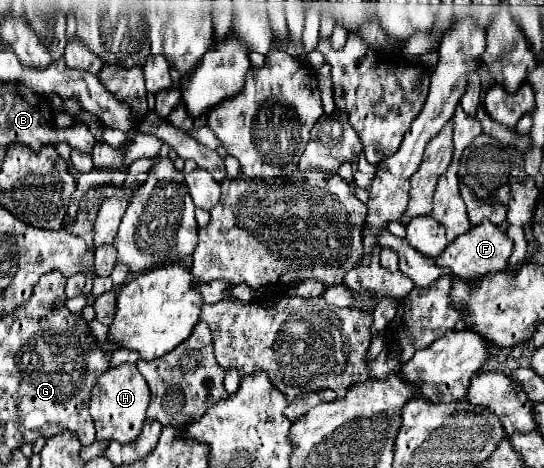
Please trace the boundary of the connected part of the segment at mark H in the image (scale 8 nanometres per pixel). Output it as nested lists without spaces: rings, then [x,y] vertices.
[[[121,364],[117,368],[109,368],[107,372],[103,372],[97,384],[93,386],[89,402],[89,414],[95,422],[97,440],[117,440],[121,444],[135,440],[145,422],[147,400],[149,400],[147,382],[143,380],[135,364]]]

